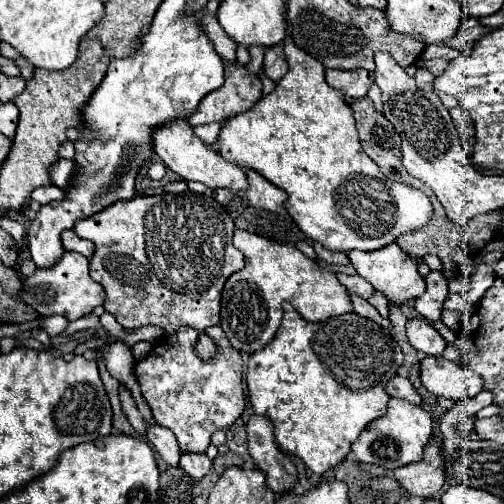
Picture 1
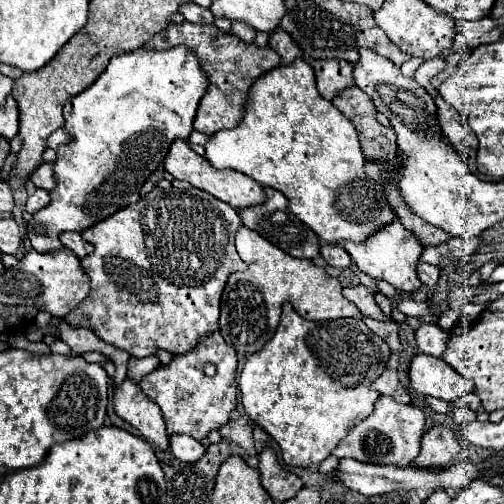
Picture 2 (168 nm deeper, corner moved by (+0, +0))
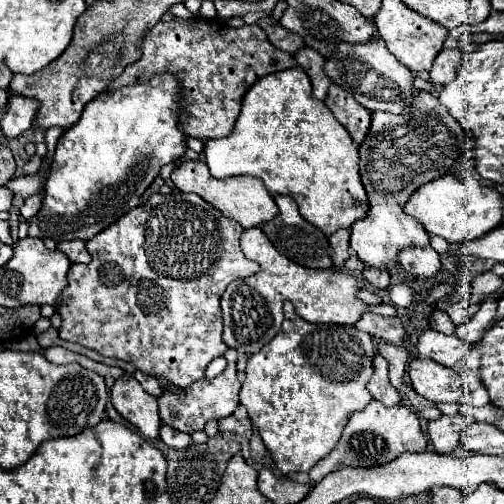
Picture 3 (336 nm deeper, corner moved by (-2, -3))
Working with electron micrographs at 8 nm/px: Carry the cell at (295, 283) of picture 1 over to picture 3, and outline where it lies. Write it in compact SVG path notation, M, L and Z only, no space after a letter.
M260 227L246 229L240 239L240 247L248 259L260 263L260 271L246 279L236 279L228 285L222 295L222 317L224 317L224 343L232 349L240 349L248 355L260 351L282 325L282 303L288 299L294 303L296 313L310 323L336 323L354 325L366 311L380 315L396 315L390 303L368 305L358 297L364 283L352 275L338 269L306 269L280 255L268 241Z

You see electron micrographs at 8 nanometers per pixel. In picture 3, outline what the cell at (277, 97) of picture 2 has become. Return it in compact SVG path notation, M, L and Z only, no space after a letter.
M300 67L276 71L258 79L242 99L242 111L234 131L228 137L204 143L204 161L216 179L254 175L264 181L272 195L290 195L298 203L300 215L326 235L352 227L354 221L366 217L368 213L368 199L358 173L358 145L336 121L324 101L312 97L310 79Z

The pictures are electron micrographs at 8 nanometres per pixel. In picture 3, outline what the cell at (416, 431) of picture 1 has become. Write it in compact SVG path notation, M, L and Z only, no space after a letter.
M370 401L366 405L366 409L350 415L350 419L344 427L344 433L342 433L340 441L336 443L336 447L330 451L330 455L320 459L308 471L308 477L312 479L312 483L320 483L334 469L340 469L340 467L374 467L374 465L390 463L406 451L420 453L426 449L426 445L428 445L428 439L422 433L420 421L418 421L414 411L410 411L404 405L386 407L378 401Z

